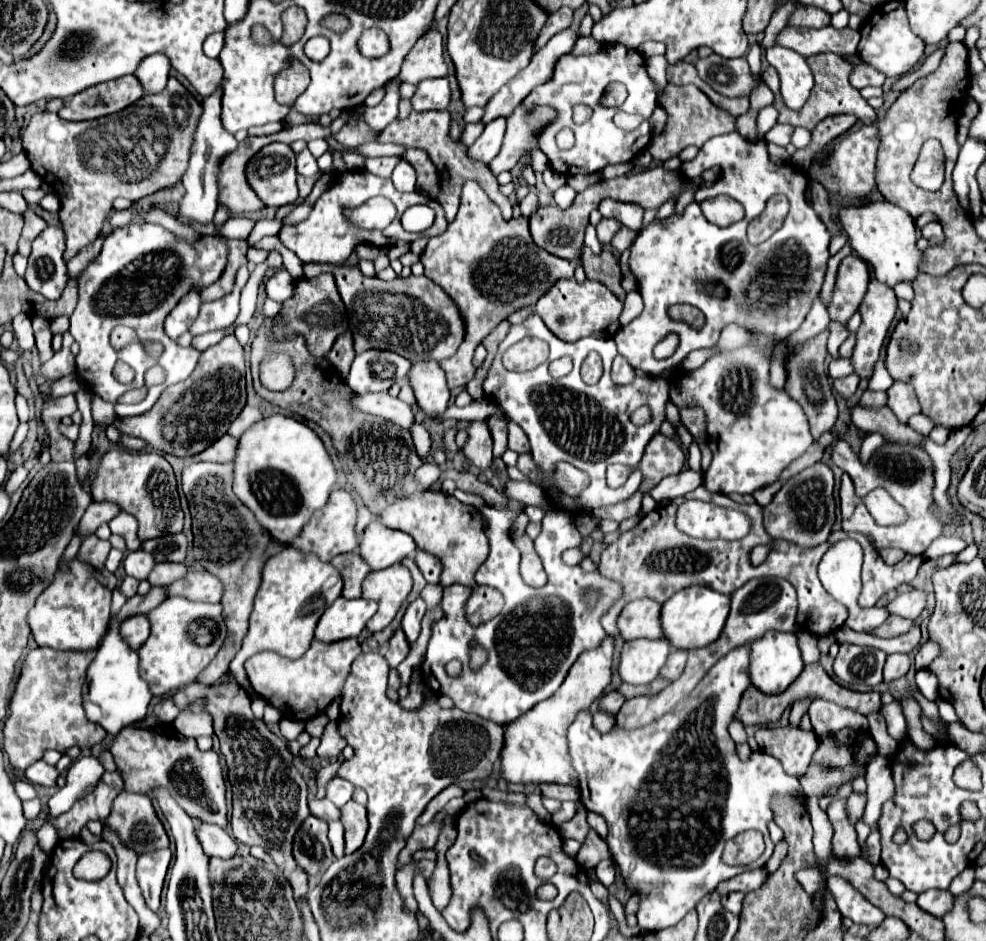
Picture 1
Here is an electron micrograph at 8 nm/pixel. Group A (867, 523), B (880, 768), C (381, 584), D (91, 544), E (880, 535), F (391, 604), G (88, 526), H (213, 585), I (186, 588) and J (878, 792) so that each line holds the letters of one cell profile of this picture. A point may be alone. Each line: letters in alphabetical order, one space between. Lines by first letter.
A E
B J
C F
D
G
H I

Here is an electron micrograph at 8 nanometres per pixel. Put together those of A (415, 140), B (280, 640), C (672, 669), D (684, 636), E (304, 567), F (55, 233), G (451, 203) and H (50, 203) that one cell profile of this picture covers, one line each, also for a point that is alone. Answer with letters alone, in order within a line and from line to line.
A G
B E
C
D
F
H

